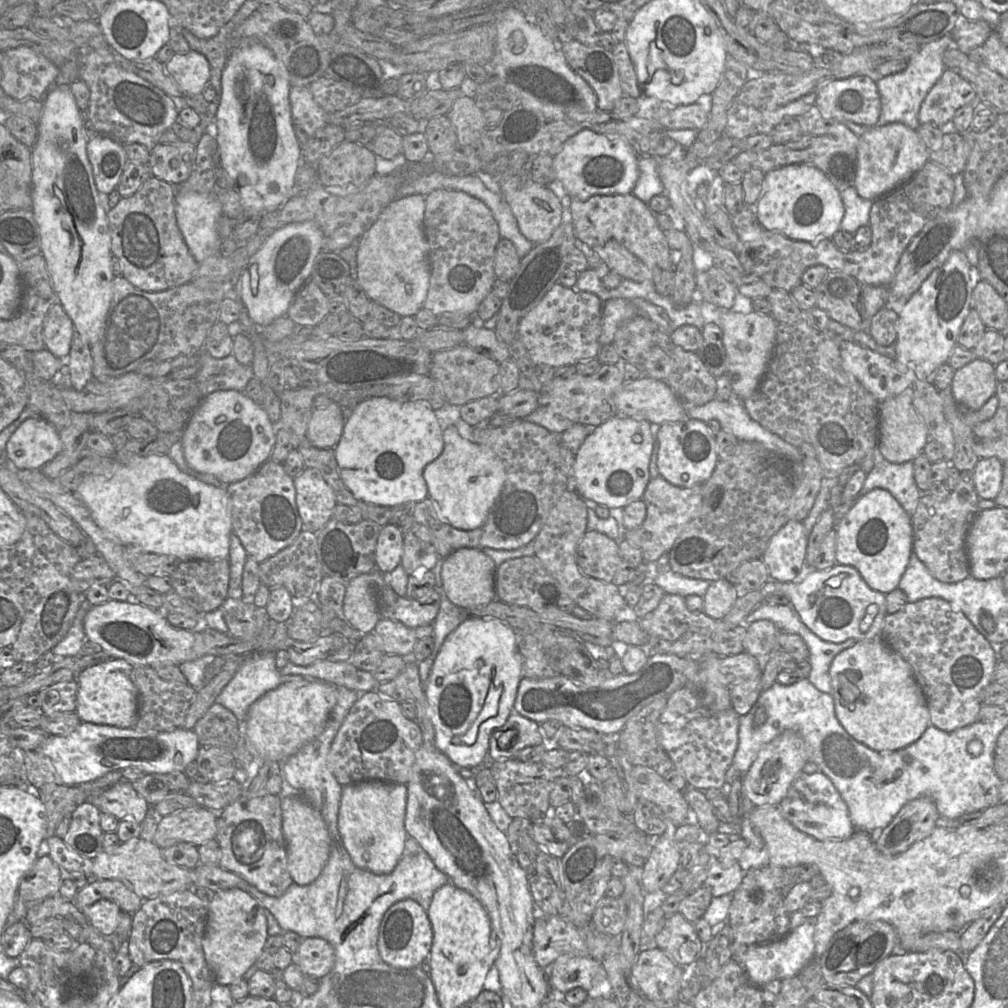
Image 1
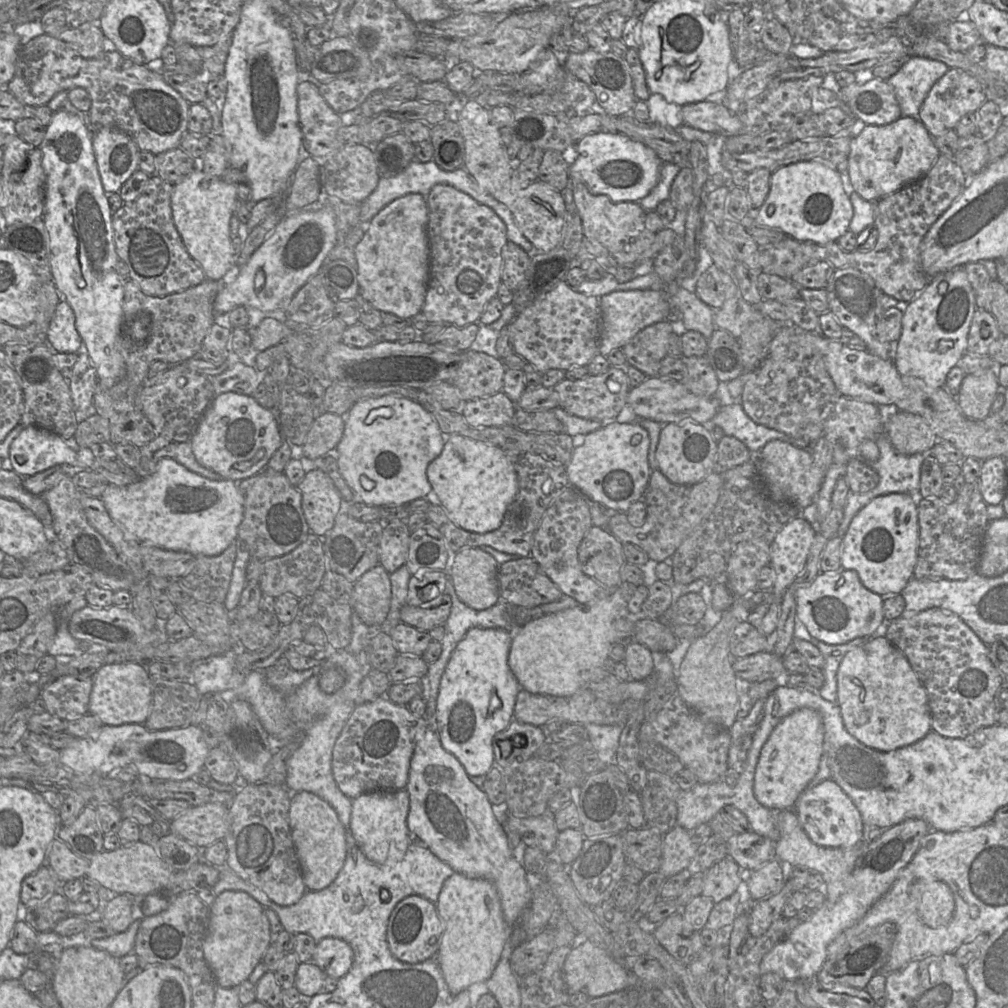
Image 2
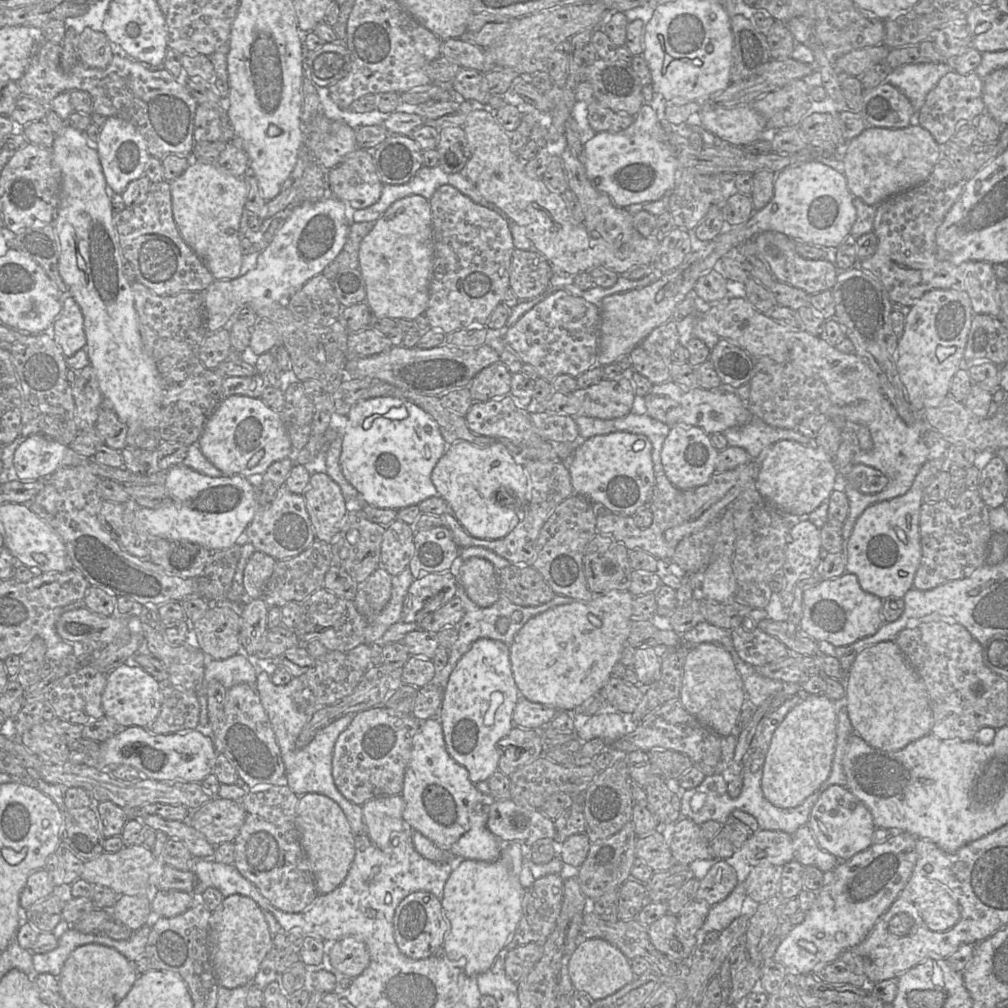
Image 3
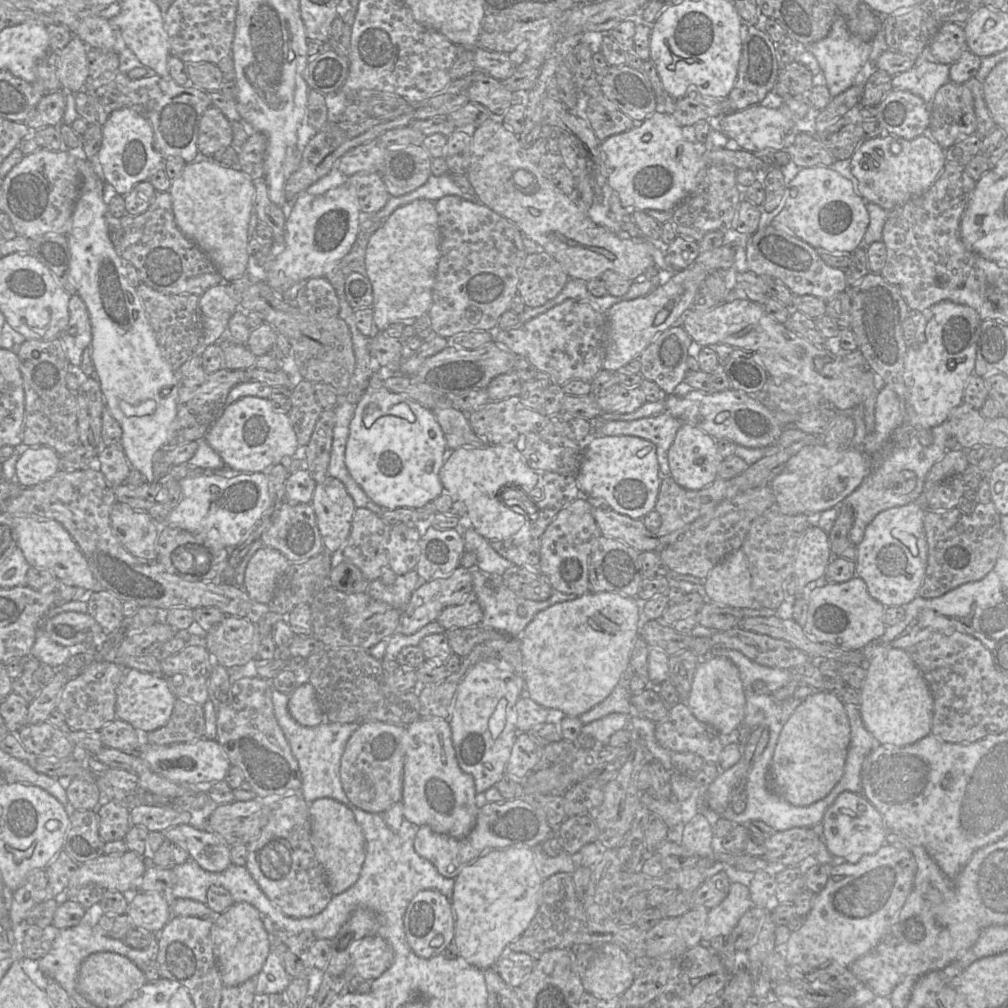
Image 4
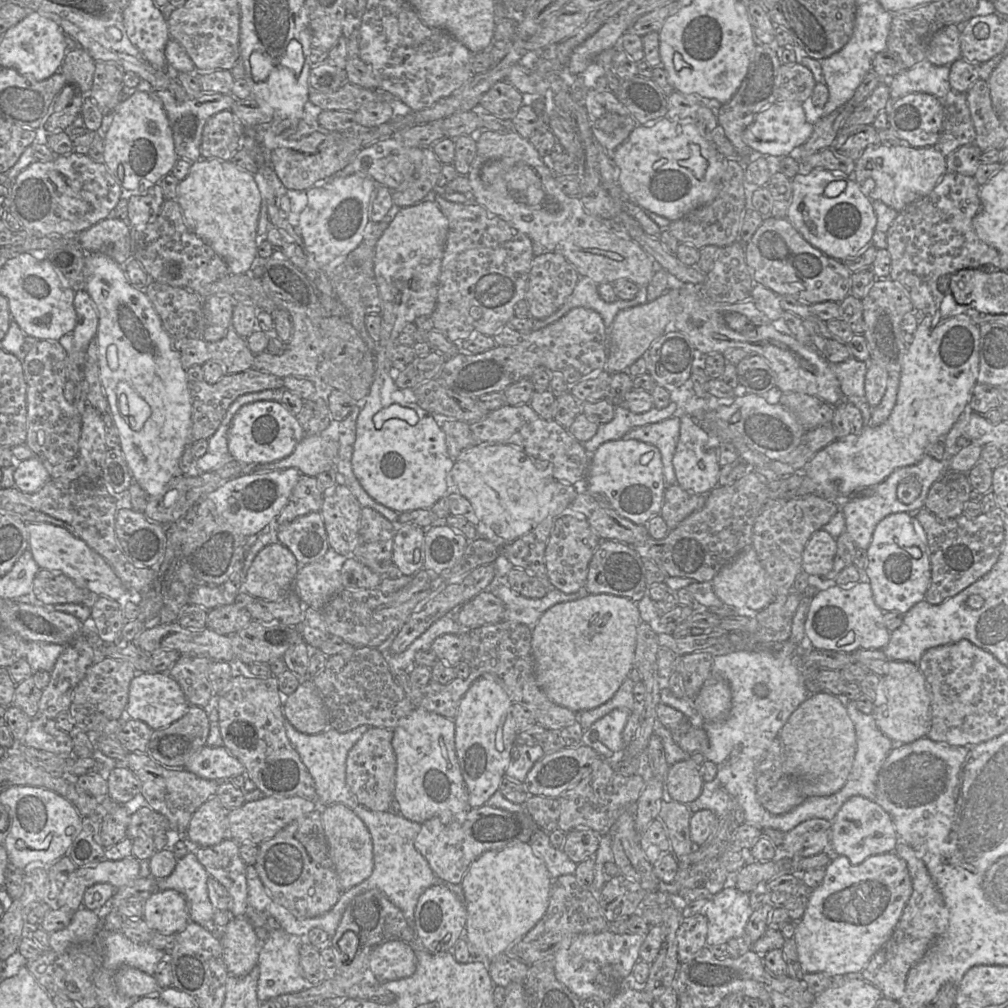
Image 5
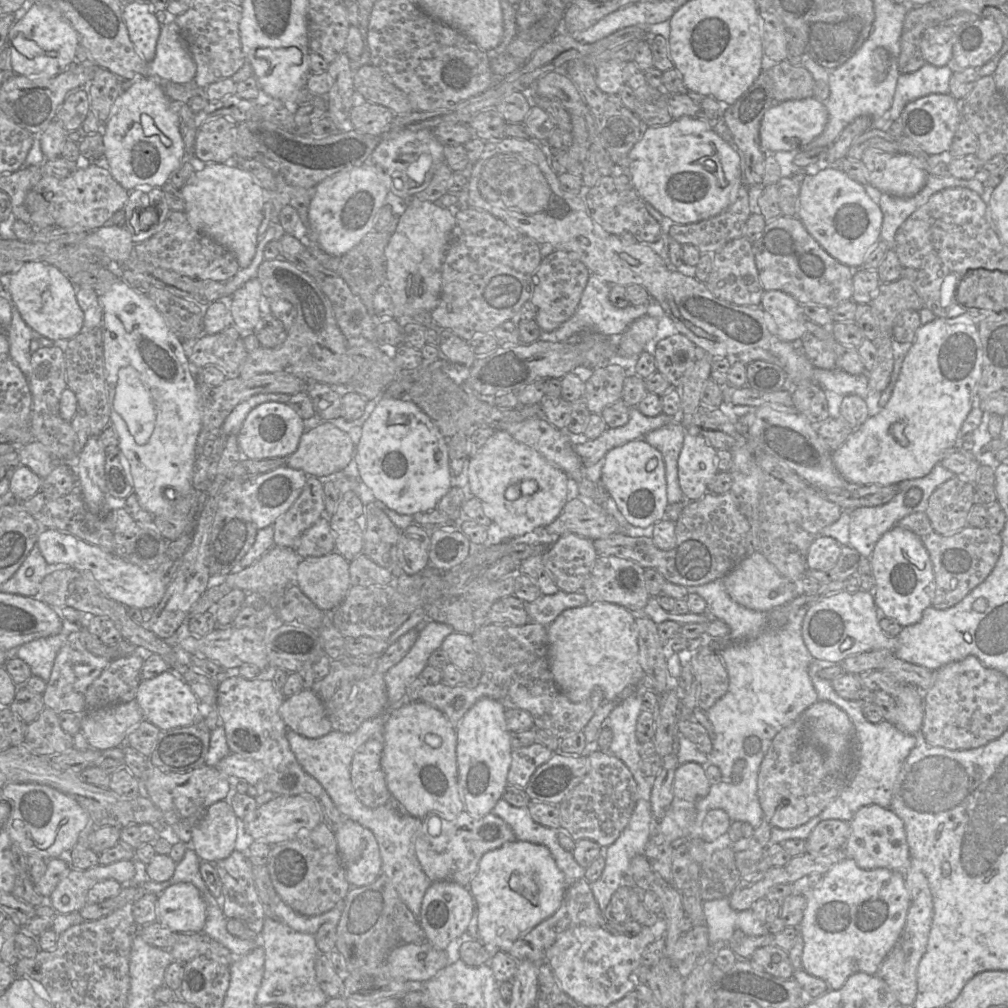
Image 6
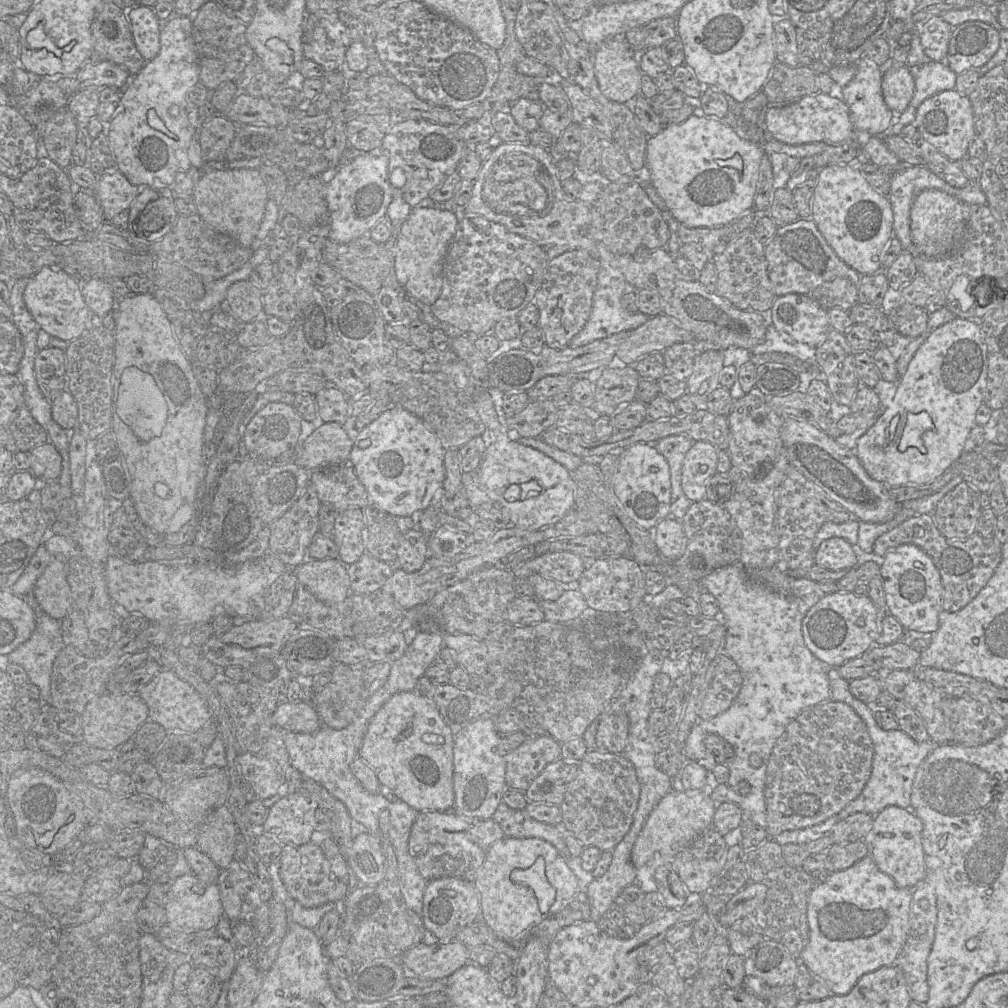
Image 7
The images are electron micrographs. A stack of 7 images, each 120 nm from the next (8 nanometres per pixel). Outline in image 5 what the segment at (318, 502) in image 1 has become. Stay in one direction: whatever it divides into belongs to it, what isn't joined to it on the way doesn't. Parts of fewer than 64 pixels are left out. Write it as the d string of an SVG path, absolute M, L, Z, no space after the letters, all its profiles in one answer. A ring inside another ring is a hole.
M346 485L325 491L320 508L328 543L338 554L349 557L356 545L362 506Z

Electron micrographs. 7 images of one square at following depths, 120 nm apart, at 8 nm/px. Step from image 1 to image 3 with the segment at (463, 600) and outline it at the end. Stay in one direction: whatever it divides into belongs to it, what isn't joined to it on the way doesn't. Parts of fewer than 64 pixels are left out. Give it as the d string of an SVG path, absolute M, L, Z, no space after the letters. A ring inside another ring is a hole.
M472 557L463 561L458 583L480 607L489 607L500 597L497 570L490 561L483 558Z

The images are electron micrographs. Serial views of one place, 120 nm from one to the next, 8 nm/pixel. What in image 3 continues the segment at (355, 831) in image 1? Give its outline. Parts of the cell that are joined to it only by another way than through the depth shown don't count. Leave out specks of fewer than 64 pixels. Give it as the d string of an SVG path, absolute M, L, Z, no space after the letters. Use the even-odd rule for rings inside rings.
M401 794L373 798L362 805L369 837L379 849L390 847L392 833L404 830L404 806Z

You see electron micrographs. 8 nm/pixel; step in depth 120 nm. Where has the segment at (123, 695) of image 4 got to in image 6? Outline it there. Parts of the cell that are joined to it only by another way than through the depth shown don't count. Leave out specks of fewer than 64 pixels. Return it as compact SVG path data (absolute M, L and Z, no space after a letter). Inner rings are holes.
M165 671L155 678L141 680L136 698L145 720L161 731L195 724L203 719L204 708L190 686L175 671Z

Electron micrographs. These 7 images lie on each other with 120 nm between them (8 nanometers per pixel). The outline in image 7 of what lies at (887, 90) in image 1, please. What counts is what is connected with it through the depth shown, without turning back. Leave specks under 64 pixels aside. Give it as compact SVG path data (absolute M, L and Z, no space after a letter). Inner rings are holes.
M944 62L922 65L914 76L915 90L908 107L901 113L899 122L889 127L882 138L888 135L900 135L906 125L914 124L920 104L935 94L955 89L957 76Z

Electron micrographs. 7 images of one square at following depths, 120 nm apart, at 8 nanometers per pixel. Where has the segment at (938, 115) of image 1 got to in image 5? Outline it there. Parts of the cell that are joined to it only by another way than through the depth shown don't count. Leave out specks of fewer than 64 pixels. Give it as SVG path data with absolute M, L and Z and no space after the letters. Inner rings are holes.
M950 89L941 101L944 119L935 146L947 157L959 147L975 143L976 132L967 104L966 93L959 93Z

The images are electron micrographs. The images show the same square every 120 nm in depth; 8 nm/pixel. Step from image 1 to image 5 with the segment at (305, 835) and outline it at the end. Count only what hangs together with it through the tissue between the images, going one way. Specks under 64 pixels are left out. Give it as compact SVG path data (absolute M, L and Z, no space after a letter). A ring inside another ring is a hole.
M340 803L321 807L321 821L341 889L346 891L369 878L374 869L373 842L364 822L353 810ZM354 839L362 841L361 849L357 850L351 846Z

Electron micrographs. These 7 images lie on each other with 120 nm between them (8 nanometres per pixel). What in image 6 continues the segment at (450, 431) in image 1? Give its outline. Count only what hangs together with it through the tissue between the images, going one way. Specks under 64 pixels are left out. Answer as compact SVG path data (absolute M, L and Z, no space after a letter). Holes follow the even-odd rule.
M495 430L468 459L467 472L472 494L482 501L488 517L512 538L542 530L560 515L567 502L568 476L504 430Z

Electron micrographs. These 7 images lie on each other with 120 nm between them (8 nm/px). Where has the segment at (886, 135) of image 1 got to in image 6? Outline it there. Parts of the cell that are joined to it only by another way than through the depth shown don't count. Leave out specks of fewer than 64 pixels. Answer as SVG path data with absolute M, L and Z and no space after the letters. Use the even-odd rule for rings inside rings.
M868 148L861 161L869 171L869 184L881 193L912 197L925 186L928 170L925 162L904 153L889 153Z

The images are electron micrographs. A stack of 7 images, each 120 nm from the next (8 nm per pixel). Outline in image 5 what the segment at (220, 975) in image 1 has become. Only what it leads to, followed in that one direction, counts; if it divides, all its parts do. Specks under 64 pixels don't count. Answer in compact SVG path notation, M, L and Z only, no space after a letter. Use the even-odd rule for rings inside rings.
M233 917L221 929L220 943L229 975L245 976L258 965L263 943L258 939L254 925L247 917Z

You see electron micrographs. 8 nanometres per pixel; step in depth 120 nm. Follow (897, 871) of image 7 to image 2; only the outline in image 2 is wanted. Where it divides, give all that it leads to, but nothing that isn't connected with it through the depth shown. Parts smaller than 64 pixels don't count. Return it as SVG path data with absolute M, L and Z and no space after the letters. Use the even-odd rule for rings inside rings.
M832 778L806 789L799 796L793 809L810 840L819 846L849 848L863 840L864 823L860 812Z

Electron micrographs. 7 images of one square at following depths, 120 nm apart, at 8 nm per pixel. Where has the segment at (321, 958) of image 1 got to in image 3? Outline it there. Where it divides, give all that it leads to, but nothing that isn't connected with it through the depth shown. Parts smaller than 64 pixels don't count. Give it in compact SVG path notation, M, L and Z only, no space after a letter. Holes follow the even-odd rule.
M345 937L327 944L331 966L339 973L356 978L370 964L367 946L354 937Z

